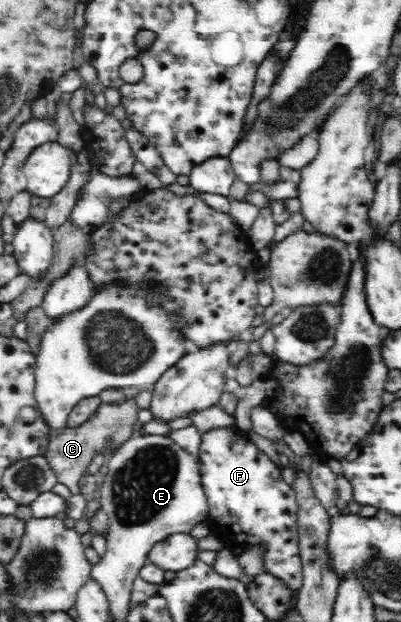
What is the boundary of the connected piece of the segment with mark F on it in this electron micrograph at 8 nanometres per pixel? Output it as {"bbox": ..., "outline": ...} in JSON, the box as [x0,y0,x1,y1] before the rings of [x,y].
{"bbox":[199,428,303,592],"outline":[[[238,428],[209,430],[202,437],[199,462],[202,485],[209,504],[208,523],[211,533],[223,539],[225,550],[240,548],[241,552],[248,550],[254,544],[263,544],[265,548],[262,572],[276,575],[285,586],[298,592],[303,582],[302,563],[297,536],[297,513],[299,506],[297,495],[290,484],[282,478],[282,467],[279,467],[258,446],[251,445],[243,432]]]}

